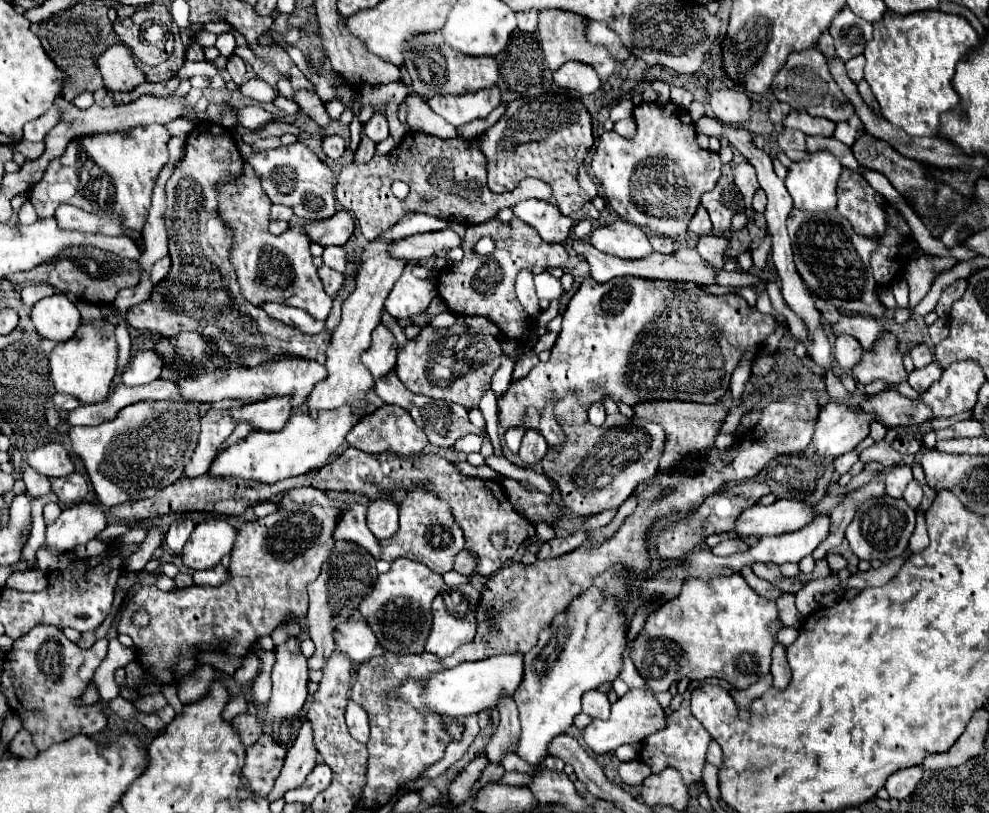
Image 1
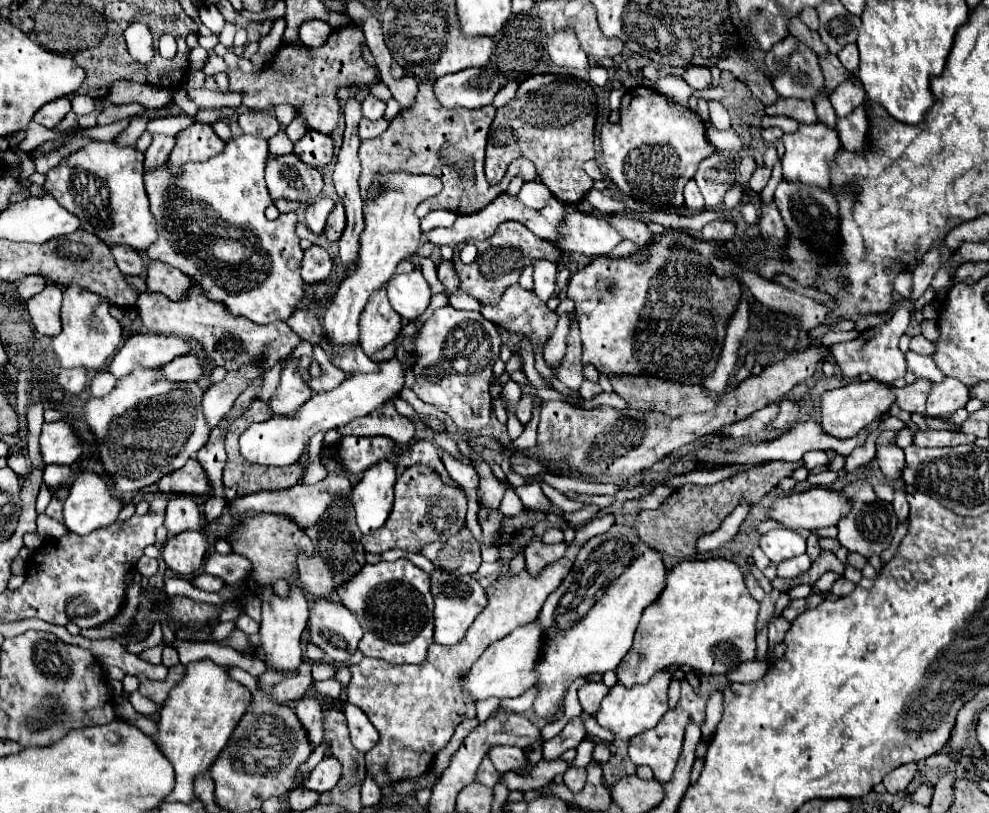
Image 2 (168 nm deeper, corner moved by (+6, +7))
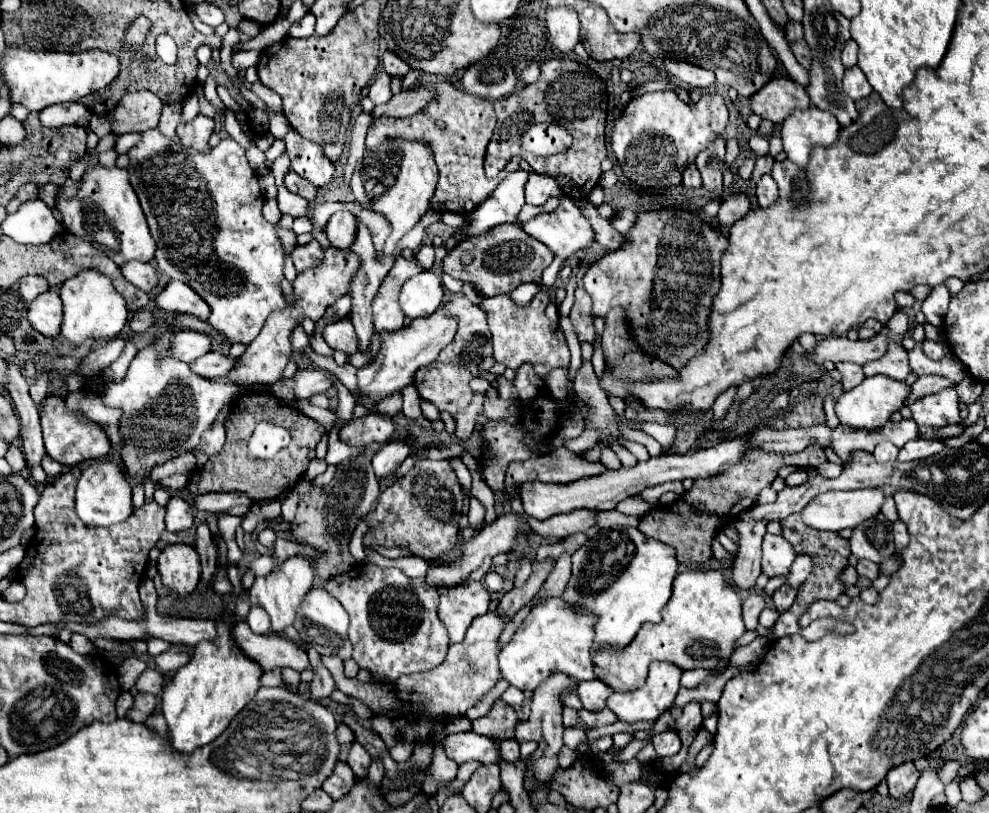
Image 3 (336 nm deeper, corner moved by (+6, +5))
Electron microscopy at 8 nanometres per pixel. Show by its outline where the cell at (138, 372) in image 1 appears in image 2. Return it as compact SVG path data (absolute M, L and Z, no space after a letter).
M136 334L116 352L108 372L116 378L128 376L134 368L160 368L170 360L190 352L190 344L176 336Z

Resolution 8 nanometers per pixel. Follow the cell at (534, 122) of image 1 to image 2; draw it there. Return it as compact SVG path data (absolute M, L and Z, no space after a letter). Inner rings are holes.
M536 74L524 80L516 96L496 110L486 146L488 182L498 184L512 160L528 158L534 162L540 180L560 202L578 204L592 188L592 180L584 174L582 164L594 158L594 120L596 94L588 82L564 74ZM572 96L580 96L580 116L560 116L560 106L564 106L564 112L572 112Z

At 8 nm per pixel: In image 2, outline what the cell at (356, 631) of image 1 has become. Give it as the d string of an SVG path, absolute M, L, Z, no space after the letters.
M314 600L308 624L310 640L336 664L350 660L364 634L356 616L334 600Z

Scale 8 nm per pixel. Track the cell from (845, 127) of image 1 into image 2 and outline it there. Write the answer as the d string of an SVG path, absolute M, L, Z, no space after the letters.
M848 80L848 82L842 82L832 94L830 94L830 102L832 102L832 106L834 106L834 110L836 110L836 114L840 116L840 118L846 118L850 112L854 112L854 108L856 106L860 106L860 102L864 102L866 100L866 92L862 90L862 86L860 86L860 82L852 82L852 80Z

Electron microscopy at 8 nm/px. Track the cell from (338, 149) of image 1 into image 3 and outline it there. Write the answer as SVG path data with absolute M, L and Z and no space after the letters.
M288 130L284 136L286 154L292 160L292 170L306 178L316 188L326 186L334 176L334 164L320 152L318 144L312 144L310 140L300 138L296 130Z

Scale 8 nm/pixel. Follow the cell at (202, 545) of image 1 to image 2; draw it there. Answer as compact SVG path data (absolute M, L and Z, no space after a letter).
M186 530L166 542L162 556L168 568L172 568L178 576L192 576L200 570L208 546L210 542L204 530Z

